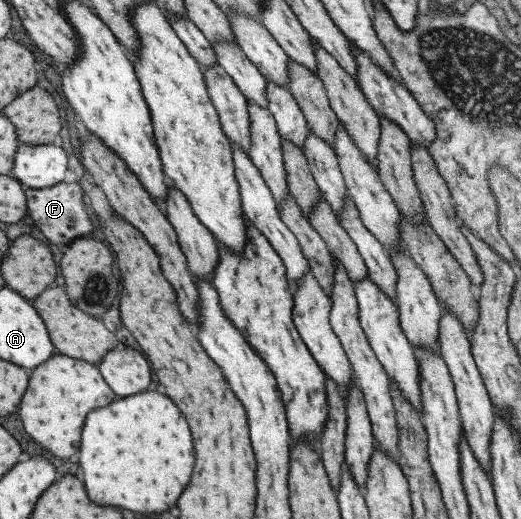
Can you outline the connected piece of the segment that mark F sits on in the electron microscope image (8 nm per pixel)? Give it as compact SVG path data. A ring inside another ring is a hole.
M59 181L49 188L30 189L24 188L27 214L32 218L32 223L45 237L46 242L52 245L66 247L70 242L84 237L92 237L94 229L88 213L82 206L82 189L78 183L65 183Z

